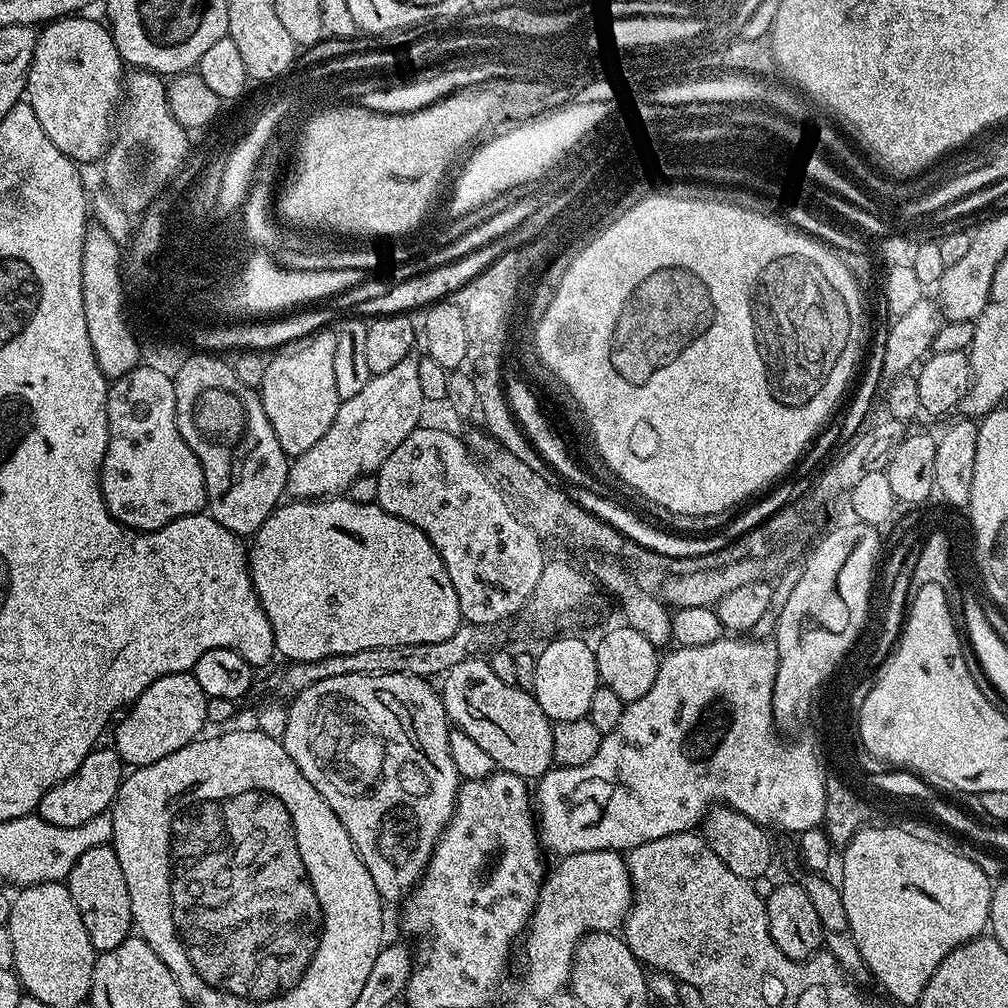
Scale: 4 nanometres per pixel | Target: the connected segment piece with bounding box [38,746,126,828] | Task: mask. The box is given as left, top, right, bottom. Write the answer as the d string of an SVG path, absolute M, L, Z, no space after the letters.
M97 746L90 754L86 754L86 758L82 758L82 766L78 766L78 770L70 774L70 778L58 782L58 786L54 786L46 793L40 803L38 814L43 820L50 822L50 826L67 828L82 826L90 822L90 818L98 818L98 814L111 809L125 775L126 765L115 747Z

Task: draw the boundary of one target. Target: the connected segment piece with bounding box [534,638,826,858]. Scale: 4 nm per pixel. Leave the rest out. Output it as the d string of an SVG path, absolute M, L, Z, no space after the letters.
M721 638L718 642L710 642L710 646L677 647L672 651L676 652L670 653L669 656L665 655L661 659L654 686L650 686L650 690L646 690L642 698L625 703L624 713L622 719L618 721L618 726L601 735L598 754L594 754L594 758L590 758L586 766L573 768L553 766L535 785L534 812L538 817L540 842L545 849L553 848L558 854L557 857L582 854L586 850L610 850L624 854L630 848L642 846L642 842L654 842L654 838L666 838L670 834L693 831L713 806L733 808L768 830L777 828L780 832L799 834L823 825L826 814L826 786L824 785L826 771L824 772L823 766L816 761L810 745L782 744L781 733L776 727L776 721L772 719L772 695L778 670L778 650L775 639Z

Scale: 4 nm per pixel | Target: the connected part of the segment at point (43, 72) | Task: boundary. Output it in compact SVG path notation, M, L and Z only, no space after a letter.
M87 15L65 16L39 29L32 64L28 68L26 89L26 102L32 107L34 114L38 114L38 122L42 122L46 138L50 138L50 142L54 142L54 146L58 146L62 154L66 154L80 166L92 164L95 160L97 163L112 143L114 113L122 100L122 77L126 72L126 65L120 59L111 31L103 23L100 25L98 21L87 20L84 16Z

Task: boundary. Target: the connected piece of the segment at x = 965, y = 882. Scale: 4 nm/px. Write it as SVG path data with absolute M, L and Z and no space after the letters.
M899 826L890 828L860 828L858 834L854 834L851 842L843 845L844 865L841 866L840 872L844 877L838 880L842 904L845 906L846 918L849 920L849 930L852 931L854 942L861 952L864 959L864 967L868 972L872 971L872 976L897 1000L900 1004L914 1006L920 1001L922 990L926 990L926 982L938 970L942 958L950 954L958 946L962 946L967 940L974 940L989 927L988 915L990 914L990 902L992 901L993 881L988 878L974 862L971 855L963 856L960 852L955 852L947 843L942 843L938 848L932 848L932 844L923 844L921 840L916 840L914 834L906 834Z

